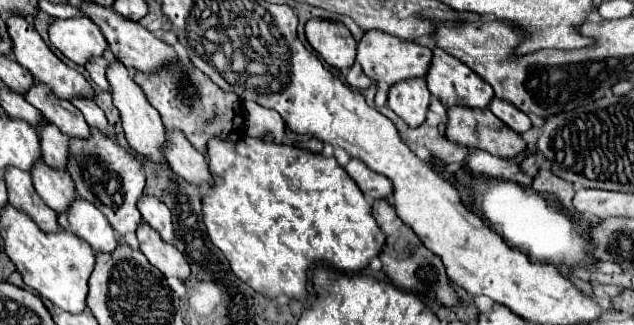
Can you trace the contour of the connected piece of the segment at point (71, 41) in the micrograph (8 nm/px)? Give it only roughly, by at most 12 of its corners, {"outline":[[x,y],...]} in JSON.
{"outline":[[84,16],[52,20],[54,48],[80,66],[106,38]]}

